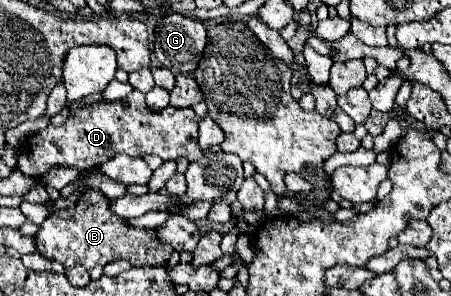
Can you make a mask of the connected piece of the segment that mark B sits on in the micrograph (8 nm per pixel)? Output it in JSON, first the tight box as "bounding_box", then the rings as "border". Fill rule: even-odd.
{"bounding_box":[35,188,173,270],"border":[[[95,188],[85,190],[73,206],[57,210],[55,216],[49,216],[41,224],[35,236],[35,244],[43,256],[61,262],[65,268],[81,264],[87,270],[121,258],[129,260],[133,266],[161,266],[173,254],[173,248],[157,238],[155,228],[131,226],[125,218],[111,210],[111,200]]]}

